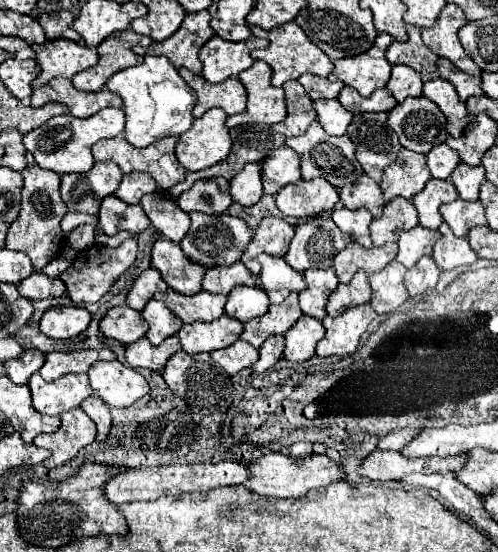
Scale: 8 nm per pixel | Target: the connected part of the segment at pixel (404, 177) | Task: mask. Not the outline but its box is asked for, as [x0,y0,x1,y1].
[382,148,430,202]

